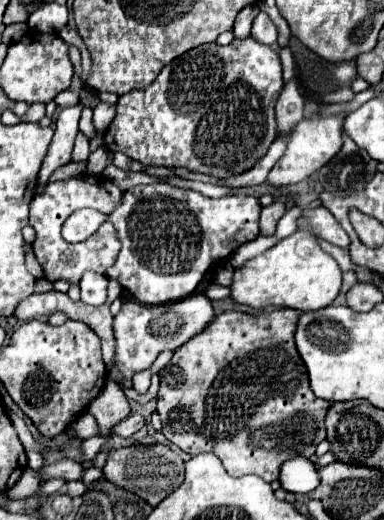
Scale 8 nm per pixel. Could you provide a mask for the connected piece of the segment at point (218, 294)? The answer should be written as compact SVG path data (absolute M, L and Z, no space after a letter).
M210 284L208 290L206 290L206 296L210 300L224 300L230 296L230 288L226 286L220 286L220 284Z

